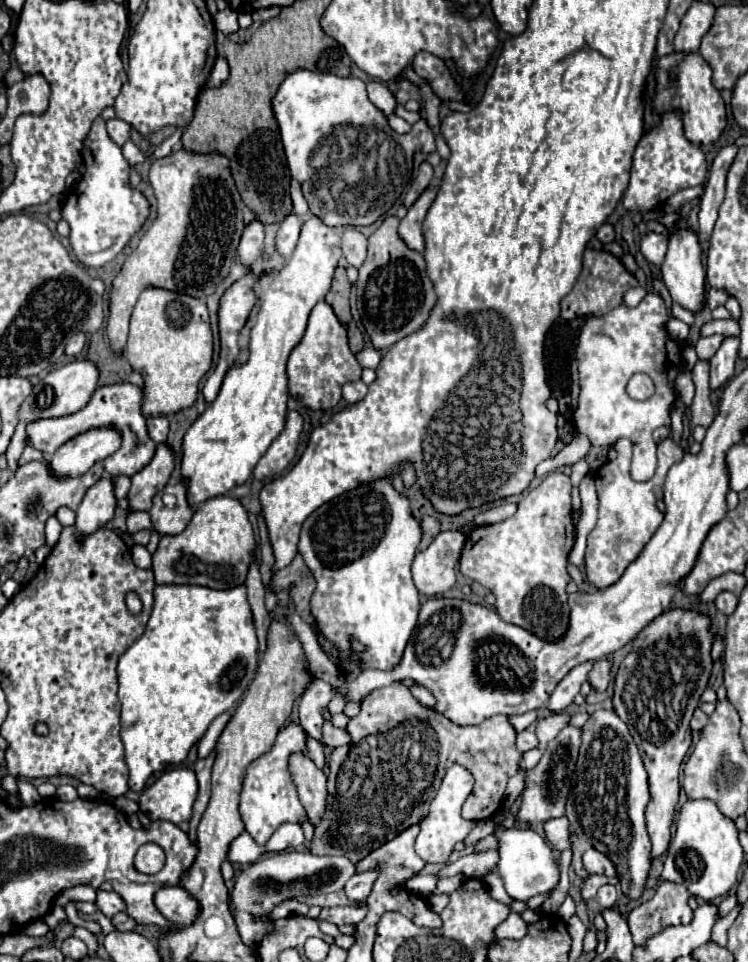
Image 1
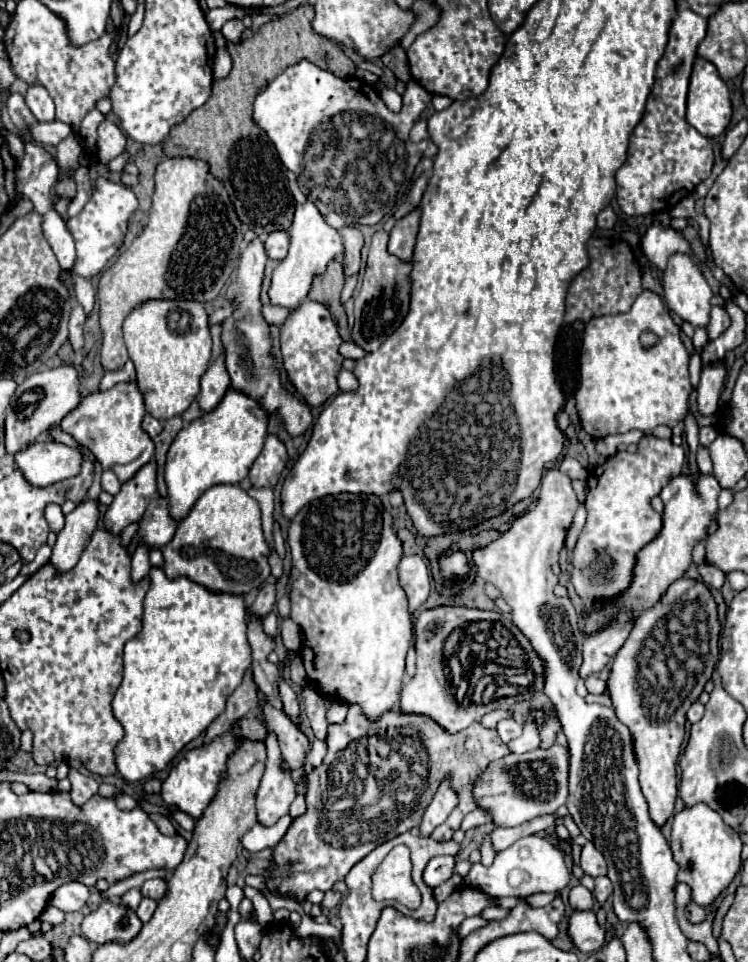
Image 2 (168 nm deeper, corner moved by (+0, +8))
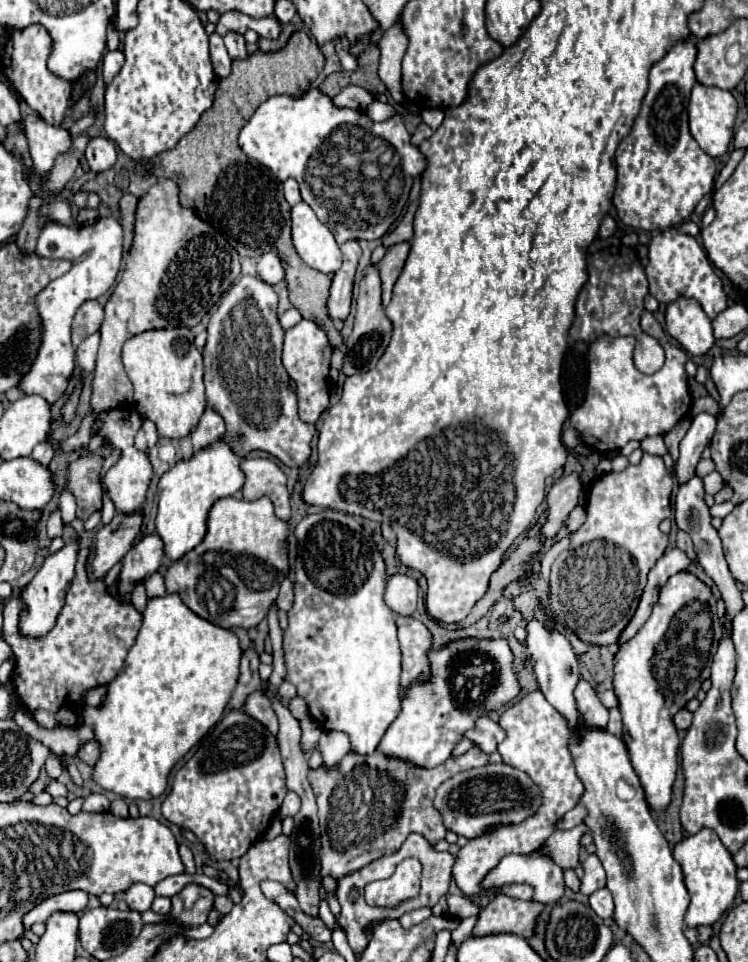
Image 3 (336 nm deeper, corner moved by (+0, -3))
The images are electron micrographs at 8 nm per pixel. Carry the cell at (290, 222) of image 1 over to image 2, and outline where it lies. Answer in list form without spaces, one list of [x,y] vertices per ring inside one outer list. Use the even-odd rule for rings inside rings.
[[[273,231],[265,241],[267,257],[273,261],[281,261],[287,257],[289,251],[289,235],[285,231]]]

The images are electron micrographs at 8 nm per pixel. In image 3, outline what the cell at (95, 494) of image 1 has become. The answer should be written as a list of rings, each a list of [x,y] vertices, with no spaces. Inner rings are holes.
[[[73,538],[59,552],[49,554],[45,558],[41,570],[33,576],[33,580],[27,584],[25,592],[21,594],[21,598],[27,602],[27,612],[21,616],[21,622],[19,622],[21,634],[43,636],[45,632],[49,632],[53,628],[55,618],[57,618],[57,614],[61,612],[61,608],[65,604],[65,594],[69,590],[69,584],[71,584],[71,580],[75,576],[77,554],[79,554],[79,538]]]

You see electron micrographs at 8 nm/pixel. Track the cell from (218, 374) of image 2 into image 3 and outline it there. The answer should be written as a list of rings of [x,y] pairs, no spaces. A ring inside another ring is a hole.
[[[211,406],[205,408],[199,424],[195,426],[195,430],[191,432],[191,440],[193,440],[193,448],[203,448],[205,444],[211,444],[213,440],[217,440],[217,436],[225,434],[225,420],[221,414],[217,414]]]

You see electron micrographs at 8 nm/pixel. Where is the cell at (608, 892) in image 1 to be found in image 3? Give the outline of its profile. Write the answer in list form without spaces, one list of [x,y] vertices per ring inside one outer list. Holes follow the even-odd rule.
[[[601,888],[597,892],[593,892],[589,896],[589,906],[595,910],[595,914],[599,918],[611,918],[613,916],[613,898],[611,898],[611,892],[607,888]]]

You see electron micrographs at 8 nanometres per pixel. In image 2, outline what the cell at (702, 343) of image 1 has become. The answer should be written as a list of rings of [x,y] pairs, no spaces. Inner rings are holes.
[[[713,307],[711,309],[711,321],[709,321],[709,339],[717,339],[727,327],[731,325],[731,319],[723,307]]]

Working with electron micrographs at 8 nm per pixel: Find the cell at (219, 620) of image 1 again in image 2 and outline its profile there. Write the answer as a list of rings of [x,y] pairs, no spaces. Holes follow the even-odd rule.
[[[153,567],[151,573],[149,573],[149,579],[151,579],[151,585],[149,585],[149,591],[145,595],[145,611],[143,611],[143,629],[137,637],[133,637],[131,641],[125,643],[125,669],[123,669],[123,681],[121,685],[117,687],[115,691],[115,697],[111,701],[111,707],[113,707],[113,715],[115,719],[123,725],[125,729],[125,735],[123,739],[117,743],[115,747],[115,767],[119,771],[119,775],[129,781],[129,783],[139,783],[139,781],[145,781],[147,777],[151,777],[153,773],[159,773],[163,771],[171,759],[189,743],[193,741],[195,737],[199,737],[207,727],[209,723],[225,709],[225,701],[227,697],[233,693],[233,689],[237,689],[237,685],[241,683],[243,679],[243,673],[247,667],[251,667],[251,647],[249,647],[249,641],[247,641],[247,617],[245,617],[245,605],[243,605],[243,597],[241,595],[229,595],[229,593],[211,593],[207,591],[205,587],[193,583],[191,579],[187,577],[177,577],[177,579],[167,579],[165,573],[159,569],[159,567]]]

